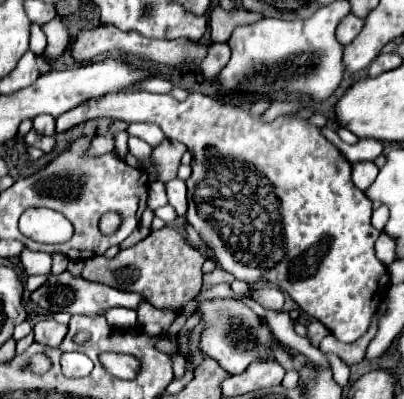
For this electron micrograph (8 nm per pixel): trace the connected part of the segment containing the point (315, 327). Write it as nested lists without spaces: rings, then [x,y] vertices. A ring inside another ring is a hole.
[[[316,320],[316,322],[310,322],[310,324],[308,324],[308,340],[310,340],[312,346],[318,348],[318,346],[320,346],[320,340],[322,340],[324,336],[328,336],[328,334],[330,334],[330,332],[328,332],[328,328],[326,328],[322,322]]]

